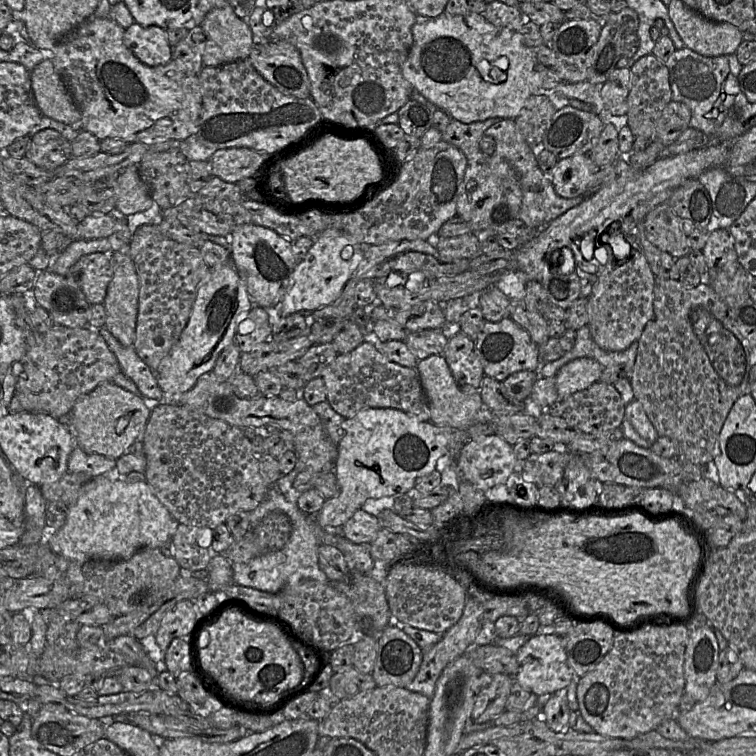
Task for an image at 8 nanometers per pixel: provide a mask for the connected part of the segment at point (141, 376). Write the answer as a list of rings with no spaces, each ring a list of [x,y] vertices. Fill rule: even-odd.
[[[105,327],[98,329],[98,332],[116,356],[121,372],[135,383],[142,397],[149,399],[149,404],[153,403],[152,408],[164,401],[155,372],[137,355],[133,346],[121,345]]]

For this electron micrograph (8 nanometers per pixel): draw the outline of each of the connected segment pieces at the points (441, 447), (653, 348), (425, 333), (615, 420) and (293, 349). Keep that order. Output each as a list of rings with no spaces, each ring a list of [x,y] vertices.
[[[367,408],[346,418],[334,462],[339,493],[326,499],[314,516],[315,521],[324,530],[341,532],[346,521],[368,499],[412,492],[416,481],[436,470],[437,461],[449,452],[453,431],[394,408]]]
[[[655,277],[653,288],[653,310],[653,317],[646,324],[638,341],[638,351],[630,379],[634,397],[643,405],[643,408],[657,430],[658,435],[669,437],[678,445],[680,456],[696,466],[709,466],[712,464],[715,457],[715,444],[730,409],[739,397],[746,394],[749,382],[749,371],[751,368],[749,363],[751,348],[736,327],[732,309],[728,307],[728,305],[705,281],[700,282],[699,285],[694,288],[686,288],[679,282],[679,280]]]
[[[427,329],[407,334],[404,342],[418,361],[431,355],[442,355],[449,338],[445,329]]]
[[[598,381],[565,398],[562,417],[577,431],[601,434],[622,426],[625,406],[613,384]]]
[[[310,326],[298,337],[274,341],[269,339],[253,350],[241,353],[239,371],[255,376],[262,371],[269,371],[288,361],[302,357],[313,346],[309,339]]]

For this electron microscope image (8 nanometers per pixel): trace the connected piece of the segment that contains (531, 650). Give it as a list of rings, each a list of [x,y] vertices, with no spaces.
[[[535,634],[516,652],[517,673],[513,676],[523,688],[536,696],[552,695],[566,689],[573,679],[574,672],[568,664],[564,638],[555,634]]]

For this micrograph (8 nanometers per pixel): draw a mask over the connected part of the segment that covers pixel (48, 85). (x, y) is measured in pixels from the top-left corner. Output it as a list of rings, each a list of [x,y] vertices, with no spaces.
[[[51,59],[39,62],[30,71],[33,94],[43,116],[70,126],[79,126],[81,112]]]

